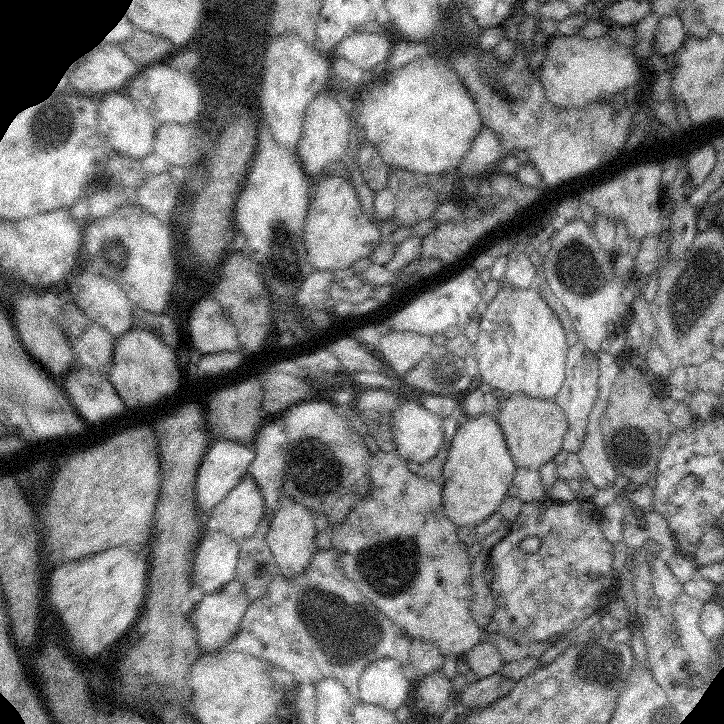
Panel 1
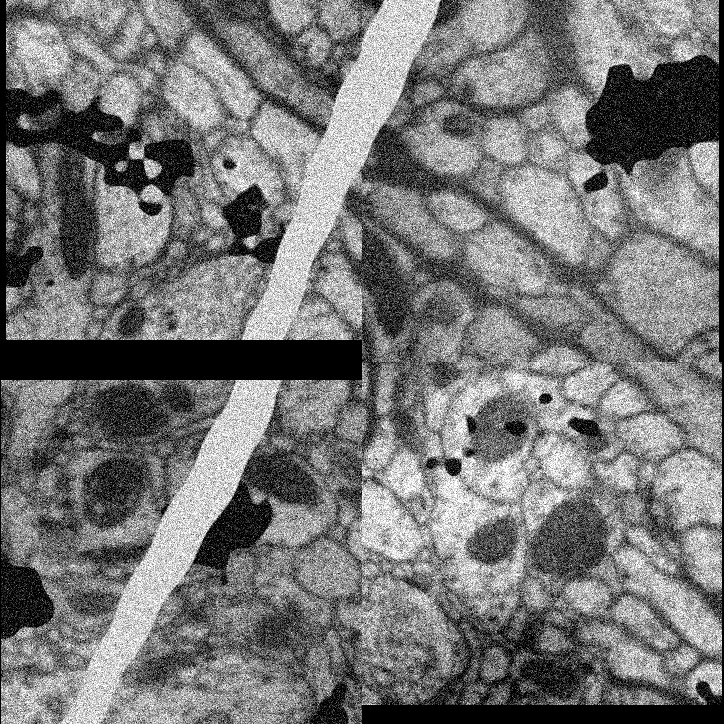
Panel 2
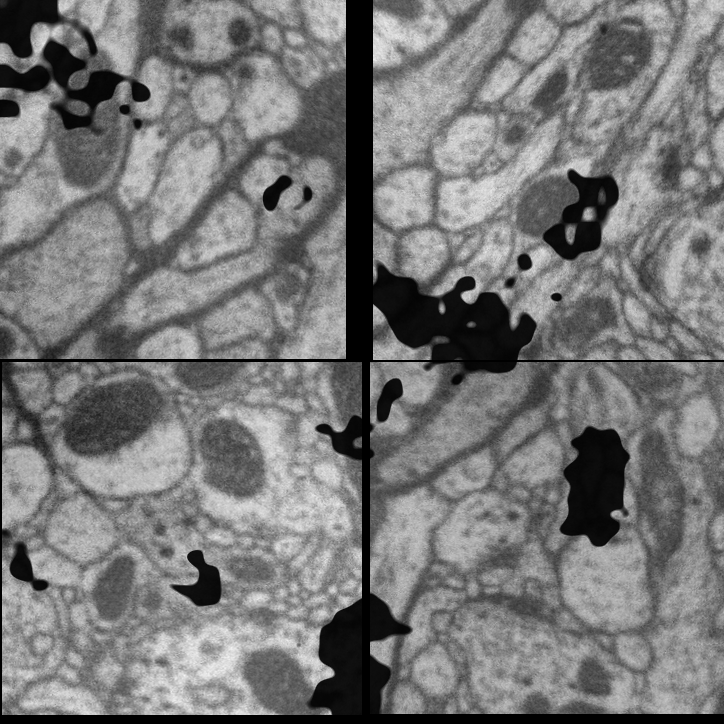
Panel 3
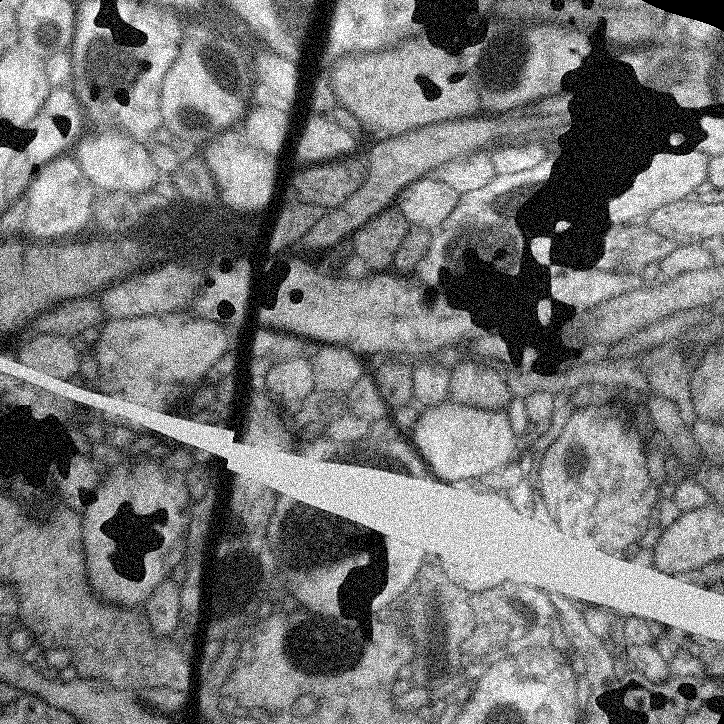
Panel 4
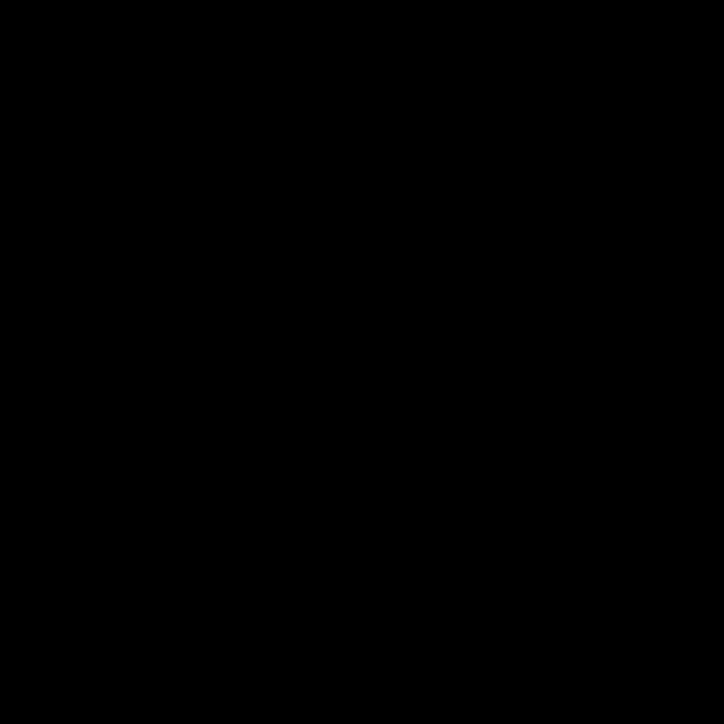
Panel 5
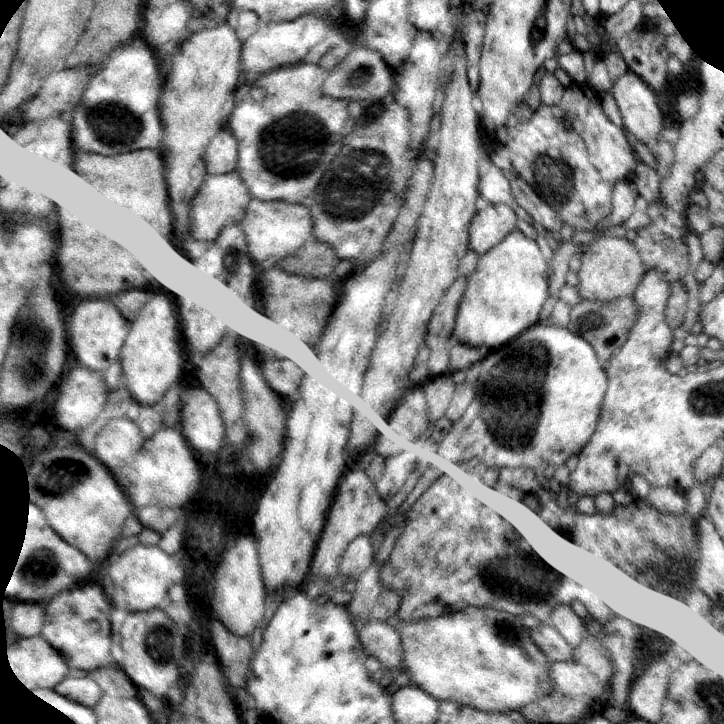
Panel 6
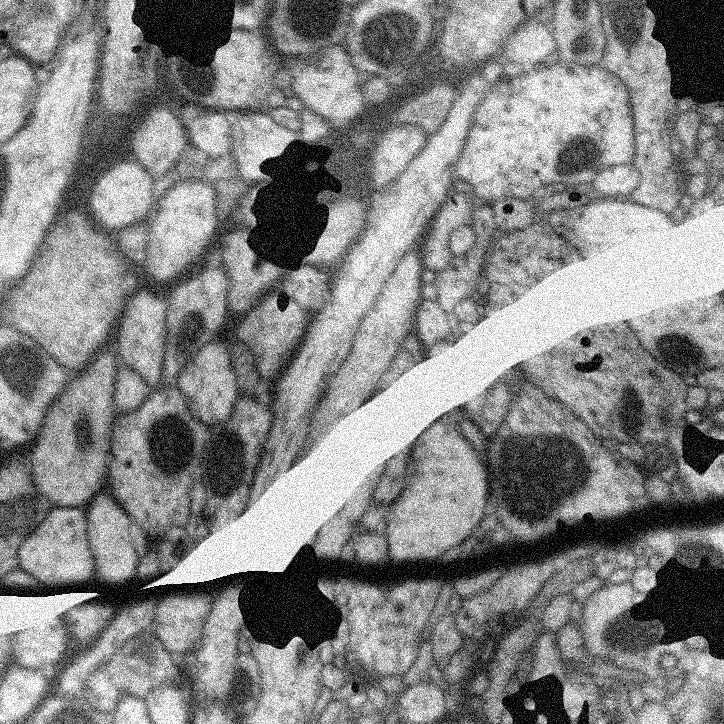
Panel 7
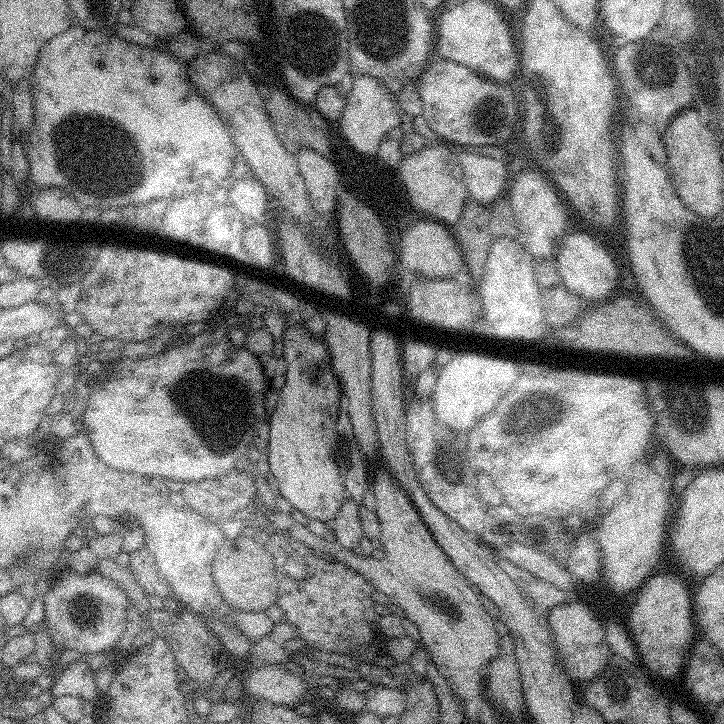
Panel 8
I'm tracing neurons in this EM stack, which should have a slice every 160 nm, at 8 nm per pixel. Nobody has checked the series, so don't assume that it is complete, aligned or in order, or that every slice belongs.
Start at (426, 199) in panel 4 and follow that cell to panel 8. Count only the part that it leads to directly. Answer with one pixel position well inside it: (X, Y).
(476, 378)

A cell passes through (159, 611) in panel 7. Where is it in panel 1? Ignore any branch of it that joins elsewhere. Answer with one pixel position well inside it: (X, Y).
(386, 686)

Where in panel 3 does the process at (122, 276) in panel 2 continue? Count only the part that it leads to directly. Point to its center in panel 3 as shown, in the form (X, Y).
(630, 649)

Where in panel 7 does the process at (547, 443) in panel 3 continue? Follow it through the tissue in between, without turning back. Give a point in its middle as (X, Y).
(533, 41)

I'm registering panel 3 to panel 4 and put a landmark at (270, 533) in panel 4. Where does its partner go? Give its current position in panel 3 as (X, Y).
(160, 369)

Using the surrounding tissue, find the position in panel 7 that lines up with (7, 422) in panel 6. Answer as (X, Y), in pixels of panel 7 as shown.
(120, 55)

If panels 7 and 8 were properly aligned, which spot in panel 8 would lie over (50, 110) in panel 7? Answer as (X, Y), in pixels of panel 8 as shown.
(652, 185)

